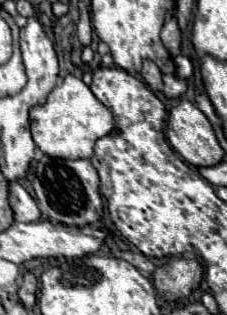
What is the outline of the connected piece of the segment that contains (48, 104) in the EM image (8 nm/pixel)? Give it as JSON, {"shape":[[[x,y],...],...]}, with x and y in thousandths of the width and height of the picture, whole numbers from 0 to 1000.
{"shape":[[[330,241],[278,248],[278,260],[216,292],[189,330],[163,330],[128,349],[128,394],[163,470],[198,495],[278,508],[401,502],[419,444],[480,425],[507,400],[480,349],[410,305],[392,273],[374,273],[366,254]]]}

